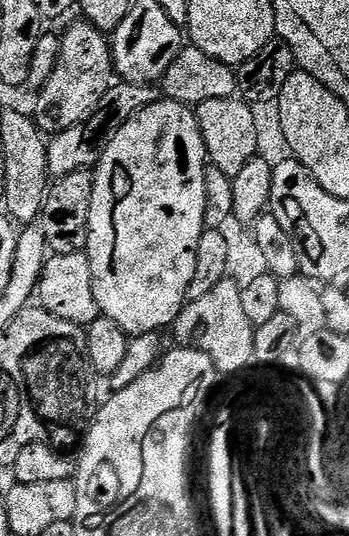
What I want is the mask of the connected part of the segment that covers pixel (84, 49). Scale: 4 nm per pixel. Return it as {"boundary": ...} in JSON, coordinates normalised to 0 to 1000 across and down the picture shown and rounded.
{"boundary":[[[226,41],[172,65],[166,121],[106,175],[115,179],[103,185],[97,220],[115,243],[140,254],[163,252],[172,244],[201,241],[201,233],[223,233],[255,222],[281,205],[292,181],[327,153],[312,67],[284,58],[266,43]]]}

